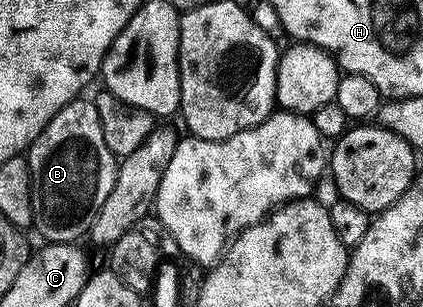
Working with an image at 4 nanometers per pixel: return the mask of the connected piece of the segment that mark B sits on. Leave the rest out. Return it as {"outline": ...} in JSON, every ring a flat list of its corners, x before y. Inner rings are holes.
{"outline":[[92,100,67,103,27,150,31,175,32,228,49,243,73,243,90,232,97,212,115,187,118,158,103,139,99,111]]}

